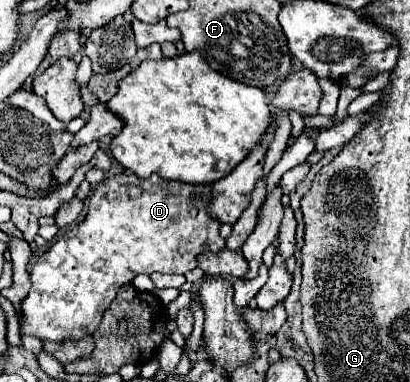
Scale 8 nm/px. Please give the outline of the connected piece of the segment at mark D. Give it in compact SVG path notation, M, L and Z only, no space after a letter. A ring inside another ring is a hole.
M123 172L97 184L89 198L89 212L83 224L71 228L69 236L57 238L31 266L31 290L21 302L21 334L31 334L51 342L87 338L99 326L101 316L115 298L117 290L131 282L137 274L185 274L197 266L197 256L201 252L219 252L223 248L223 238L219 236L219 224L207 216L209 200L211 186L179 184L163 180L157 174L141 180L133 172ZM127 184L143 186L143 194L131 200Z

